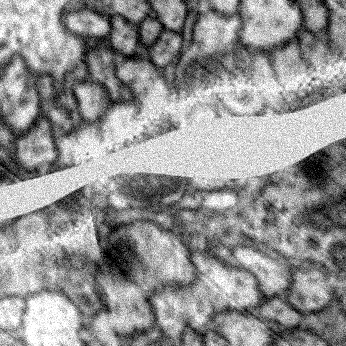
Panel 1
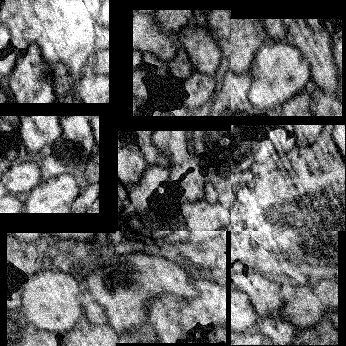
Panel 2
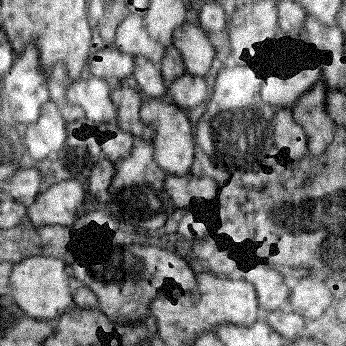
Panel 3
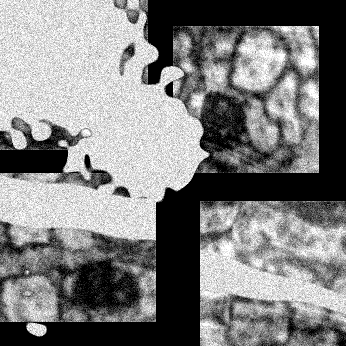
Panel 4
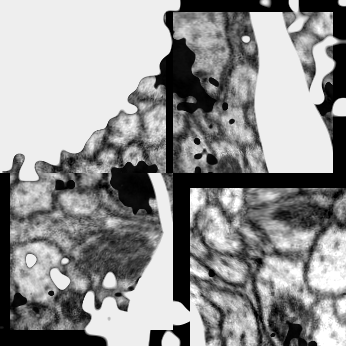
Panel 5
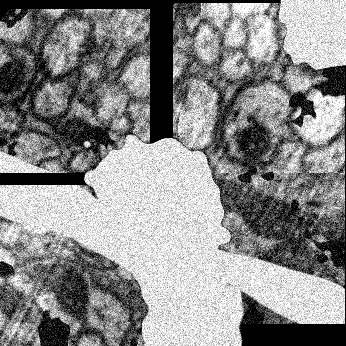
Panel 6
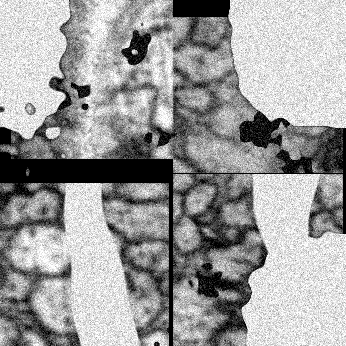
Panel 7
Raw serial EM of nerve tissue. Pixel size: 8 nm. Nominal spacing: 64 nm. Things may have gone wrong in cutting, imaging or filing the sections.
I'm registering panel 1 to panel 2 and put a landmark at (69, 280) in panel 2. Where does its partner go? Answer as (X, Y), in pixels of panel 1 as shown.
(78, 312)

